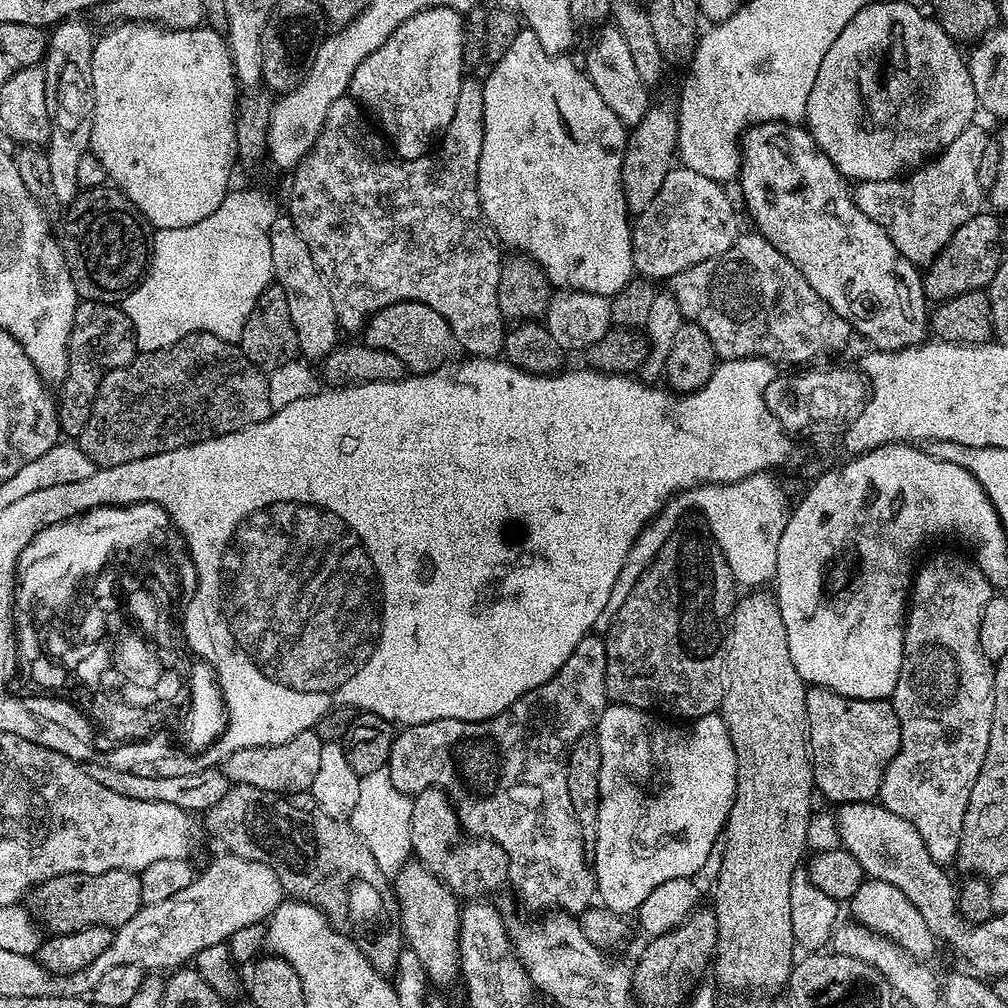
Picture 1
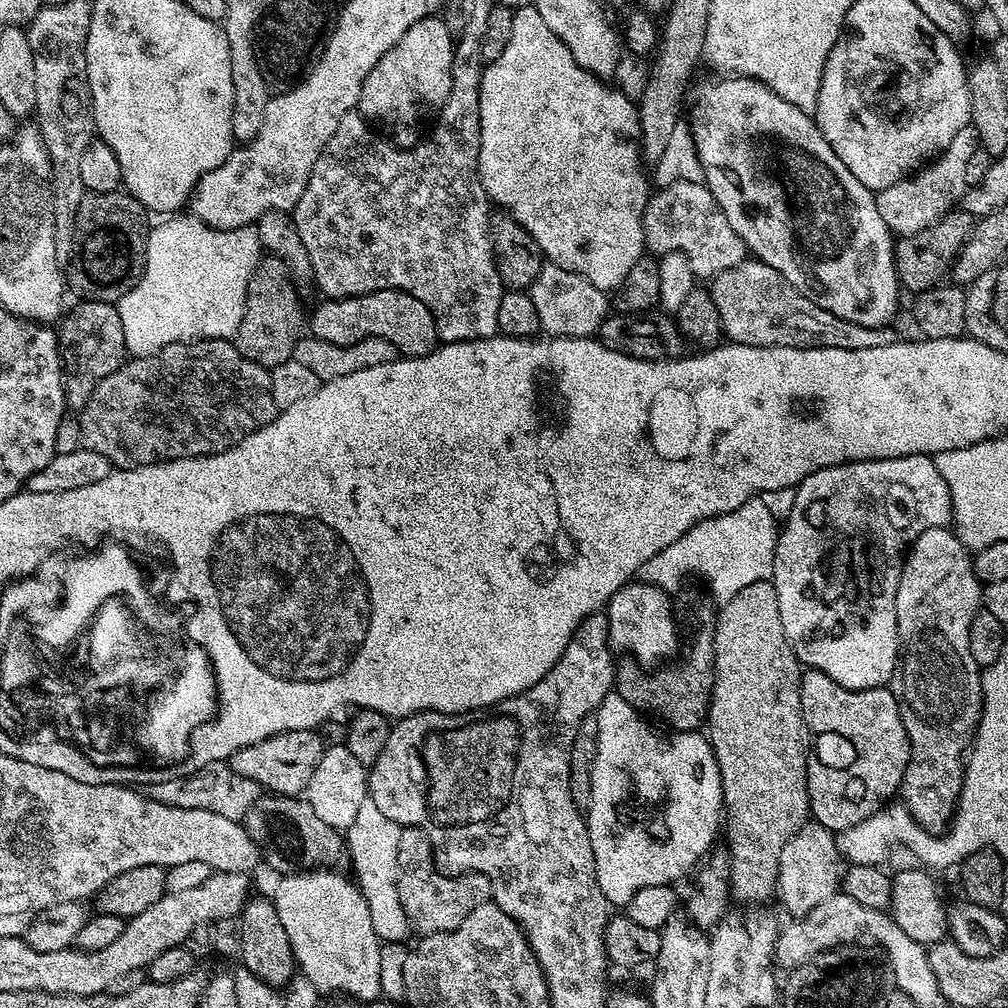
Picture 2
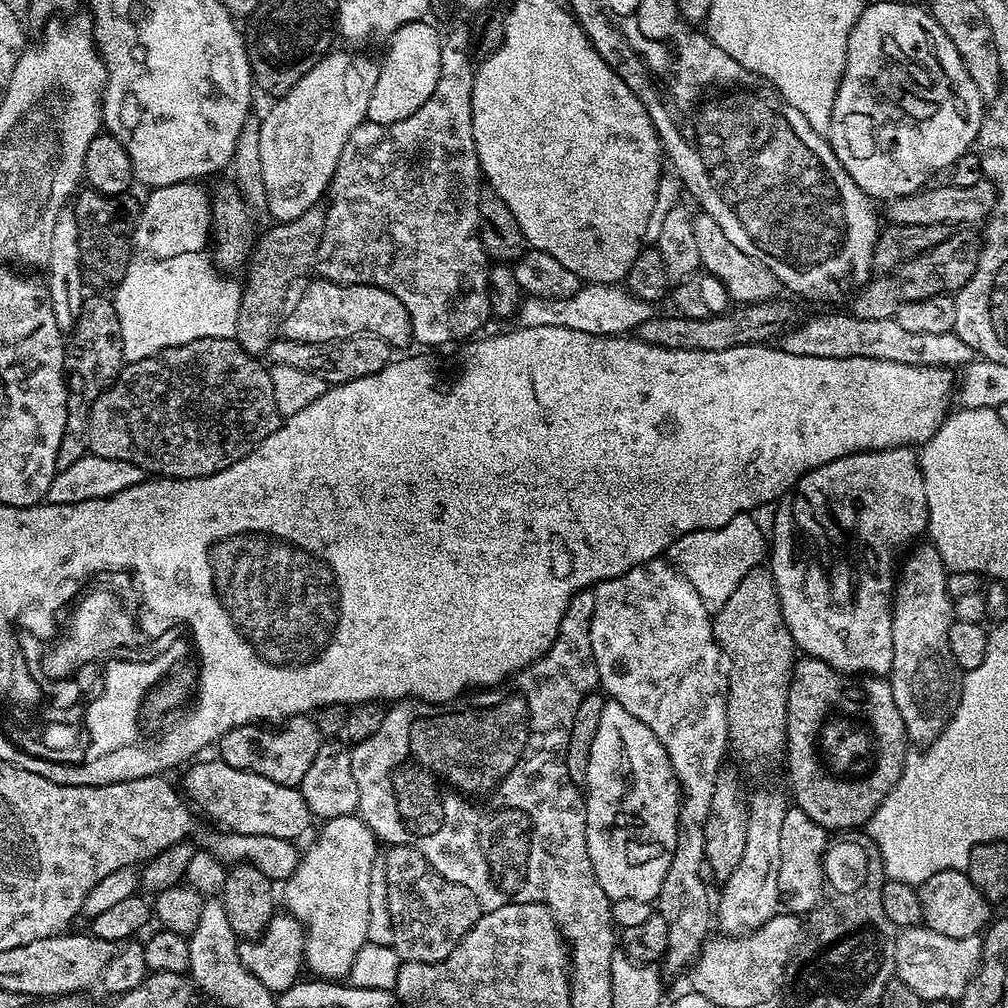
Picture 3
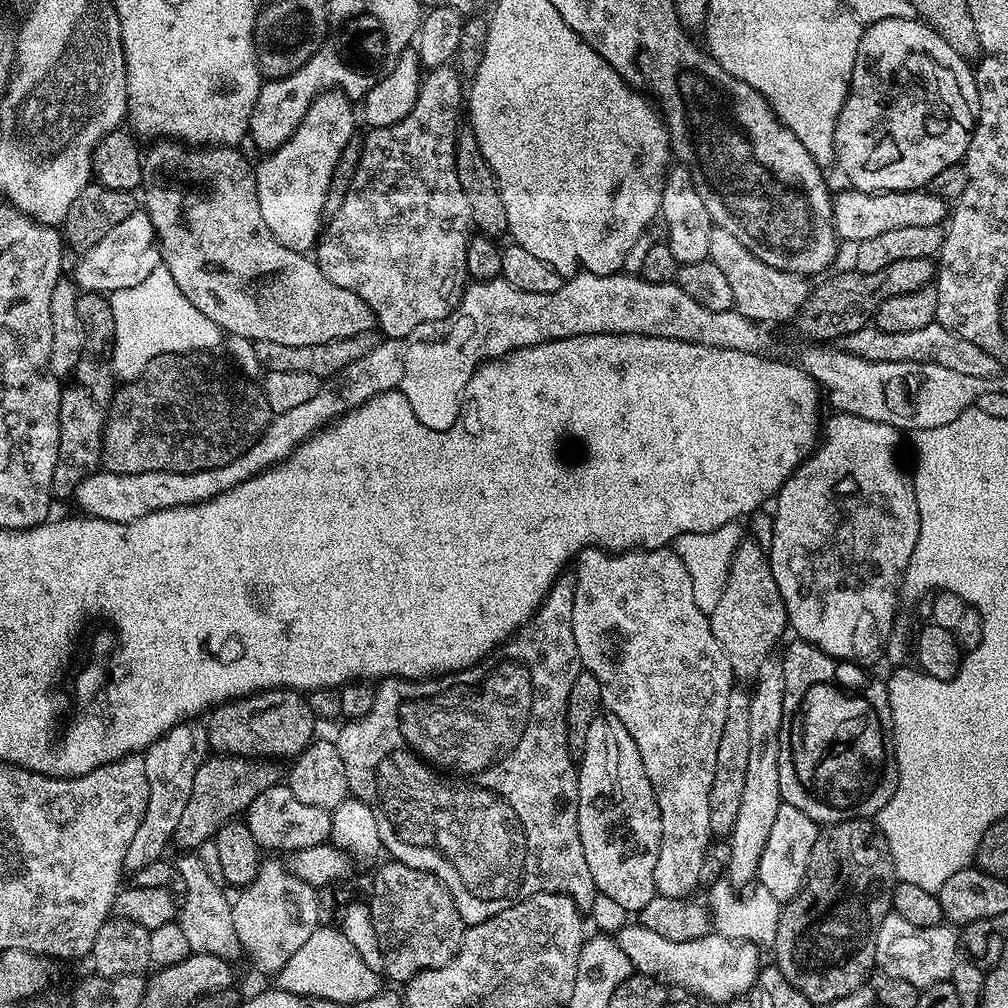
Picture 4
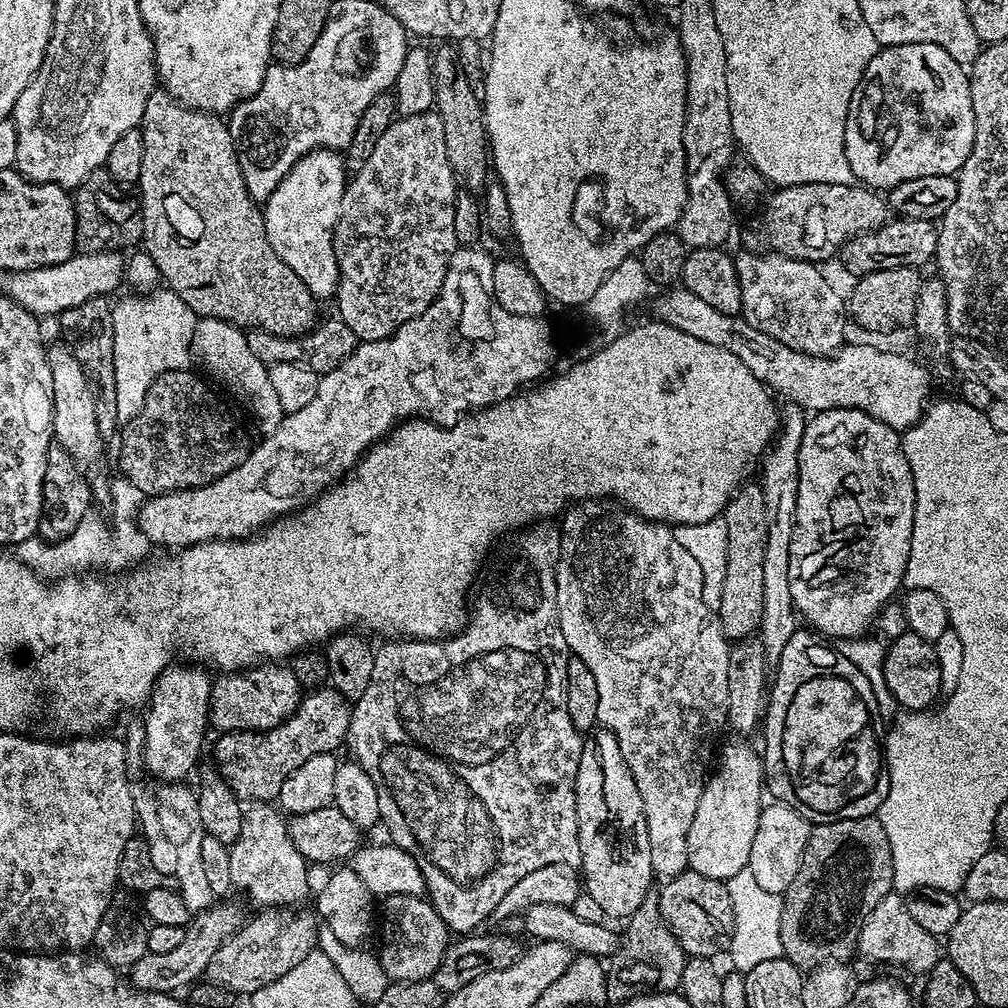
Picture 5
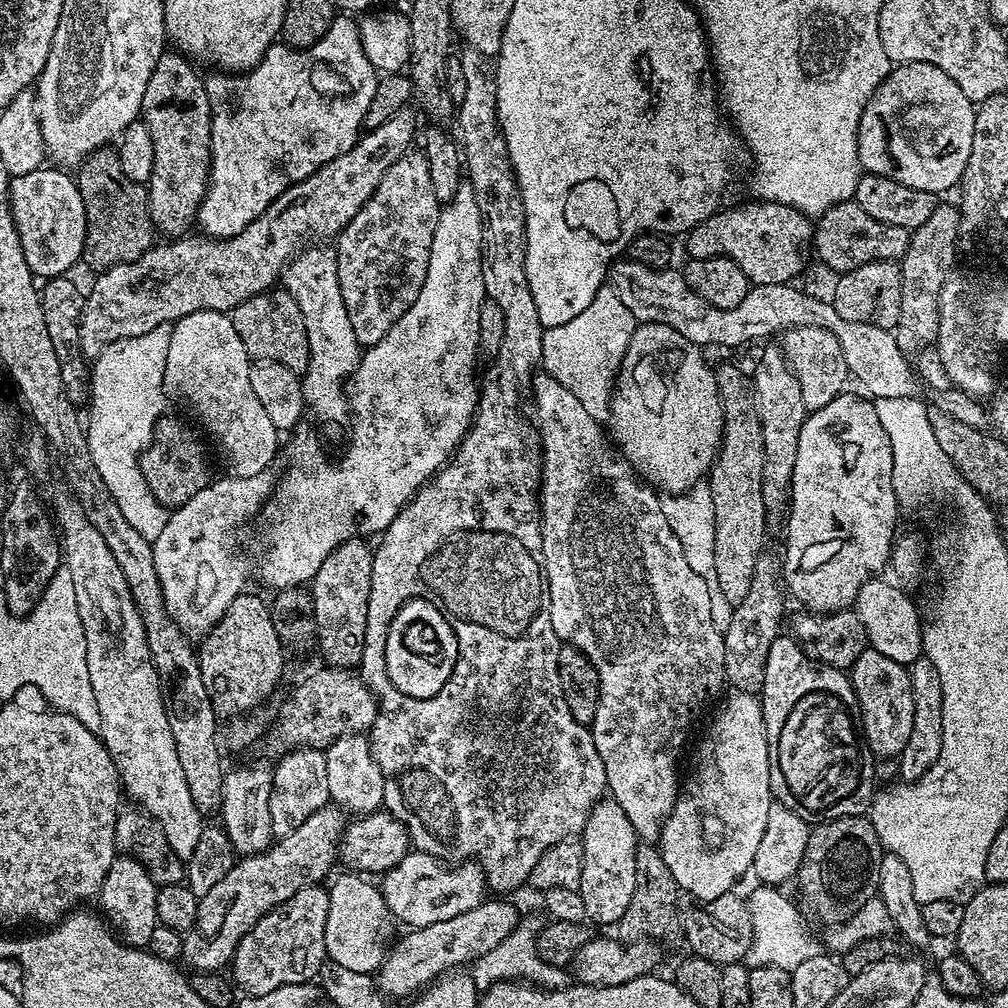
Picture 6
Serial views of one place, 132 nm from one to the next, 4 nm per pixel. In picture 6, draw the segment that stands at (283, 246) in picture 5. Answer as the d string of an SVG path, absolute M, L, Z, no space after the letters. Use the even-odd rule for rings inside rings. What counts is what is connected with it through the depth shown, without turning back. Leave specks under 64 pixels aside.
M305 247L284 269L282 288L298 302L306 326L310 362L302 373L300 385L307 411L322 427L336 428L339 424L347 425L350 420L345 381L358 366L362 346L354 338L354 326L350 326L346 302L342 302L335 251L331 247L310 247Z

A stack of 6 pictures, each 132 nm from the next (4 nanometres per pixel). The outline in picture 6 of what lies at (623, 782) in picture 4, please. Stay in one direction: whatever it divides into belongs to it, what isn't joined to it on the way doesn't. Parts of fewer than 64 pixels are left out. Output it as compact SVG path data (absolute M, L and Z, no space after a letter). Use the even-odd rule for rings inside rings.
M601 798L596 801L584 827L582 843L582 882L578 891L586 908L586 917L589 921L619 922L622 914L626 914L626 906L630 906L630 898L634 894L634 858L638 837L634 826L630 826L630 818L626 818L616 800Z

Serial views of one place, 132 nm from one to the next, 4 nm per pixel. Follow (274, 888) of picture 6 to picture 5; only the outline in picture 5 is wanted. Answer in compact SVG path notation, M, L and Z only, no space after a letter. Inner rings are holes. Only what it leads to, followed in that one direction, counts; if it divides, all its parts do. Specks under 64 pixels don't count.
M228 902L213 903L211 908L199 914L193 915L187 925L182 943L175 950L166 954L154 954L148 952L130 969L131 987L138 992L166 992L179 993L189 986L197 983L207 973L210 966L210 958L218 954L218 950L230 939L233 934L239 932L246 923L246 915L236 904L224 904Z

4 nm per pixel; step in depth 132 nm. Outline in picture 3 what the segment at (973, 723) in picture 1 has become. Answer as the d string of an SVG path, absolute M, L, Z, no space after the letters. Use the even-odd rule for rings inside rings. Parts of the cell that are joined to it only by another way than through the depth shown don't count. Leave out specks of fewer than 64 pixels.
M928 542L915 548L907 553L908 561L906 556L894 584L894 658L890 683L907 739L916 743L913 745L927 746L947 726L958 699L958 669L948 641L948 631L954 619L954 601L948 593L949 571L944 567L938 550Z

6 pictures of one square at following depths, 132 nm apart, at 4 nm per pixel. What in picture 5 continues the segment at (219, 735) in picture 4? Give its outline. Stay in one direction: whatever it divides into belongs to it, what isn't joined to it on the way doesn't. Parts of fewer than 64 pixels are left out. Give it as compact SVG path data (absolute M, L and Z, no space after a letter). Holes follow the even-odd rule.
M261 662L239 672L225 672L213 679L208 718L217 733L265 732L290 718L301 699L300 683L287 663Z

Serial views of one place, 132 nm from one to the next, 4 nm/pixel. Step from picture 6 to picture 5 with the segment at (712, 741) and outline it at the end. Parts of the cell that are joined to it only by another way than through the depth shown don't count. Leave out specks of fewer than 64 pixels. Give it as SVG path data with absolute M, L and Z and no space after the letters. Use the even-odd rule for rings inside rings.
M748 742L736 743L740 744L728 744L721 756L719 753L720 769L707 777L688 835L689 869L721 882L734 878L738 870L748 866L762 807L760 791L763 793L766 788L761 753L757 749L755 752Z

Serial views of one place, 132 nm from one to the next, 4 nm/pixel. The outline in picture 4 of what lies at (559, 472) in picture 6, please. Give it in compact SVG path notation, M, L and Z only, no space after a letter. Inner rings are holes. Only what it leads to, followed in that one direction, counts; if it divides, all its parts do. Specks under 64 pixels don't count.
M668 546L663 548L637 548L626 552L610 552L602 548L583 548L575 561L574 571L574 642L578 642L578 654L583 671L594 674L598 678L602 690L602 704L611 715L626 726L630 738L634 738L634 746L638 746L638 754L642 754L642 762L646 766L646 774L656 792L656 801L662 822L662 846L658 850L658 863L654 865L654 886L656 895L666 898L688 898L693 895L696 883L704 872L704 855L708 852L708 840L713 839L710 826L710 782L714 782L714 770L718 762L718 741L722 739L722 725L726 722L726 706L734 687L732 667L722 650L720 640L714 638L709 613L698 610L694 603L694 589L690 587L690 573L682 566L682 558Z

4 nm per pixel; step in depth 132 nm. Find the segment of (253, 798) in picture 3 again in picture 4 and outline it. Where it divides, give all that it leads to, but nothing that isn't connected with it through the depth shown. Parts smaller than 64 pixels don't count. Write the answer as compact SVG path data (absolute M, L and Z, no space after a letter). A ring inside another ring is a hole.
M281 782L262 790L254 802L250 802L246 811L246 823L250 834L259 842L261 849L272 854L287 854L294 850L306 850L306 846L318 846L329 843L332 834L332 814L327 808L309 806L307 802L298 802L288 788Z

